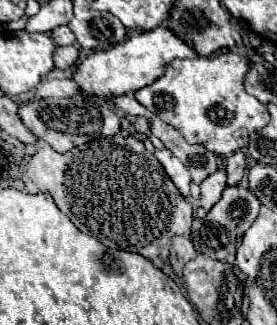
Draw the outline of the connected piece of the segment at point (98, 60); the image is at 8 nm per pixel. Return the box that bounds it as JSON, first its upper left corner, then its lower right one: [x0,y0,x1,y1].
[71,27,195,97]

